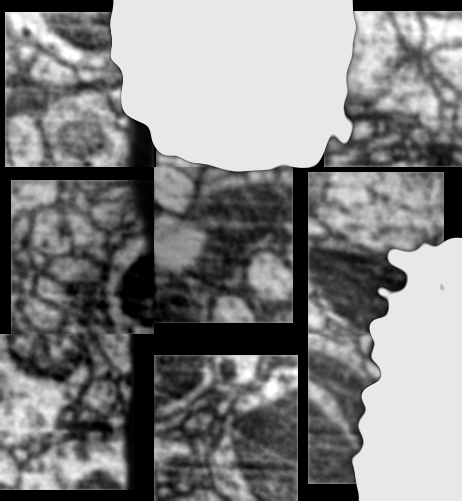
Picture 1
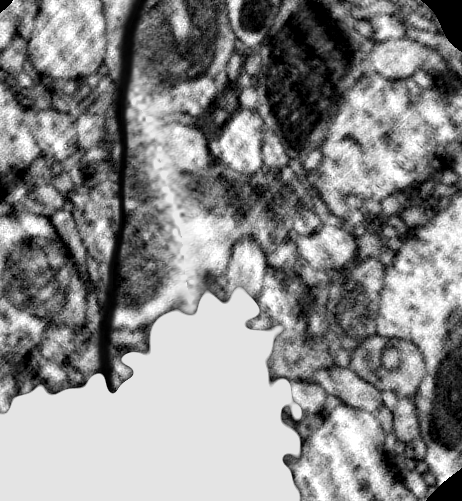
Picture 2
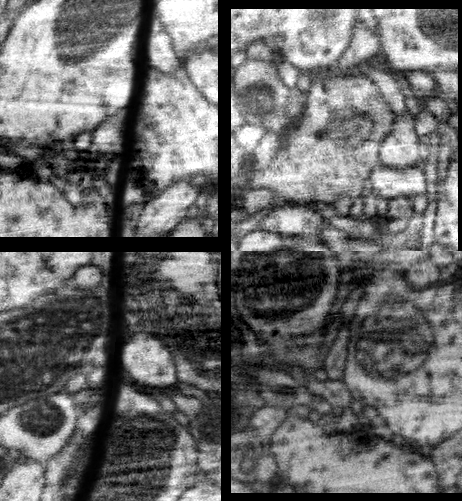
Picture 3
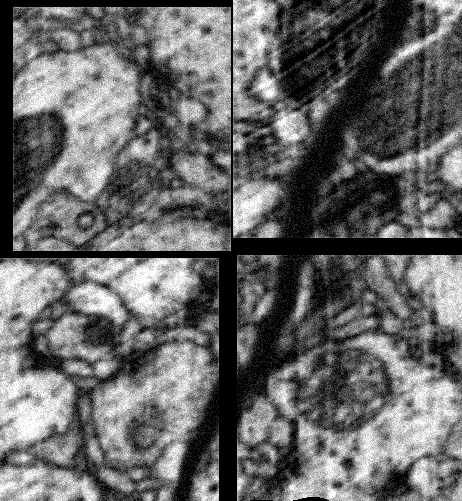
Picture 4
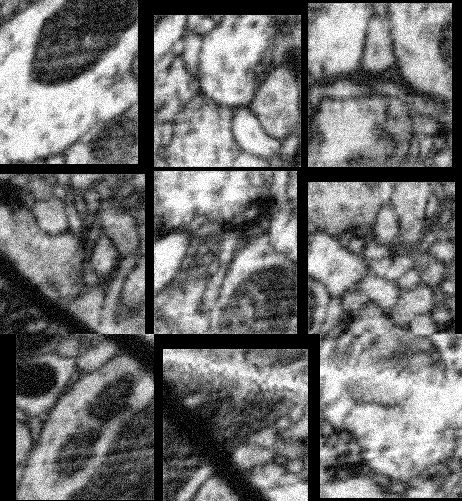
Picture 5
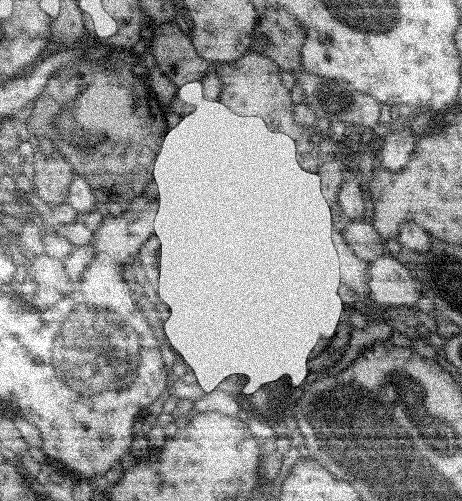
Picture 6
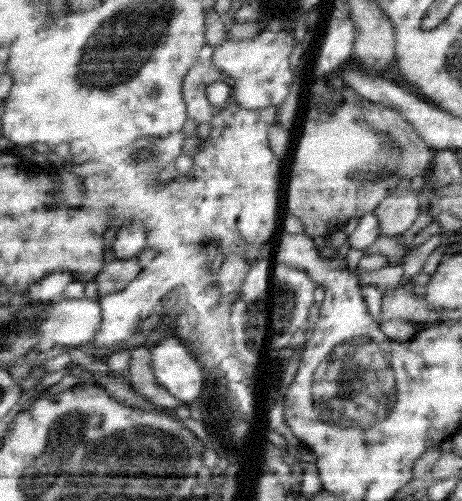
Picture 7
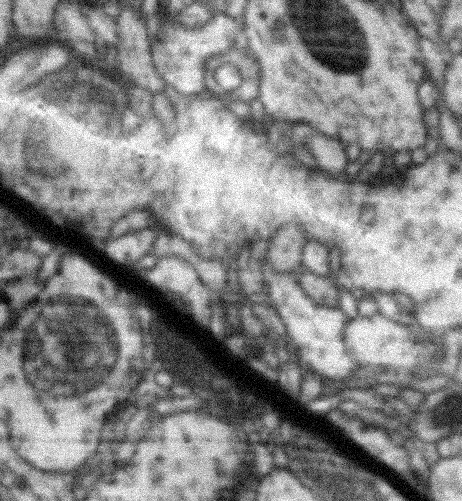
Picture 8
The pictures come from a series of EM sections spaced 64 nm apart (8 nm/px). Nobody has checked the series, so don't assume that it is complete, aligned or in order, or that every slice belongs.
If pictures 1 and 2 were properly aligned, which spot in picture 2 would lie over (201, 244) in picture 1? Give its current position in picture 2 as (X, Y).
(223, 218)

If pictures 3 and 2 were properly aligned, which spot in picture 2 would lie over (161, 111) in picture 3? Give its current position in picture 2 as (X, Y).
(310, 339)

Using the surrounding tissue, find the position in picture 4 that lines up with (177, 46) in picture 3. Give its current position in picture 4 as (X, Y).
(49, 271)

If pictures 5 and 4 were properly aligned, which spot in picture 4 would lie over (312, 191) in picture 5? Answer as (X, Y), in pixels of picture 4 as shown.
(173, 365)

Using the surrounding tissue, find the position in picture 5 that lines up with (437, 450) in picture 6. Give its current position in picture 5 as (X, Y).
(83, 471)

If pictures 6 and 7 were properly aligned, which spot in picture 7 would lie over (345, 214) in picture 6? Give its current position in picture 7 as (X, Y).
(134, 252)

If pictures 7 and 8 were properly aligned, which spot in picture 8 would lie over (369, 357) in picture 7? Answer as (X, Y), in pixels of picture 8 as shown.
(54, 319)

